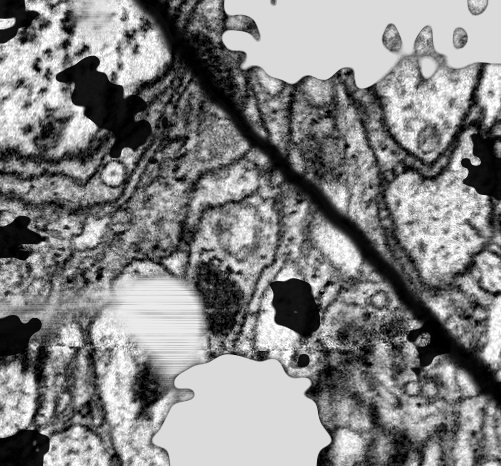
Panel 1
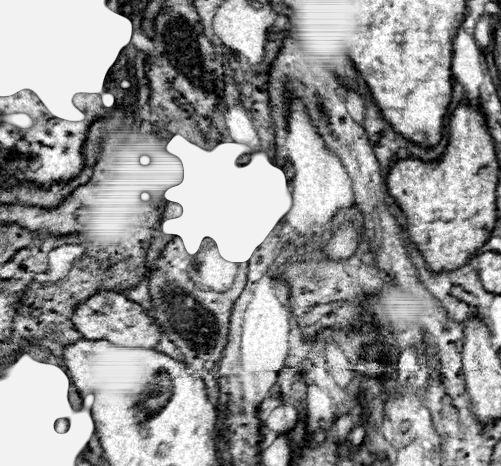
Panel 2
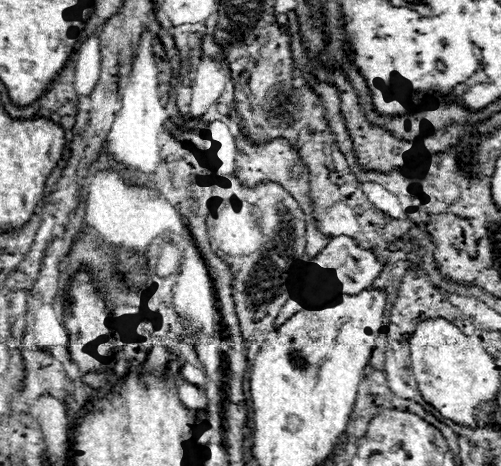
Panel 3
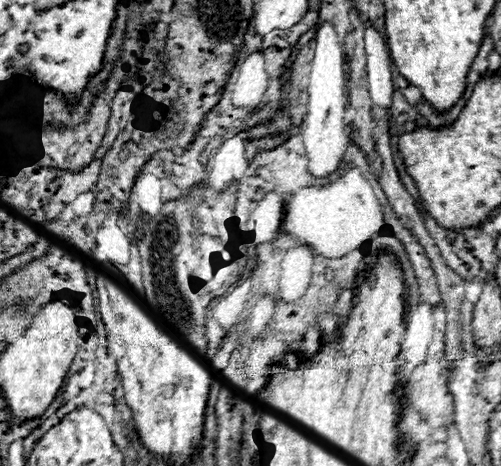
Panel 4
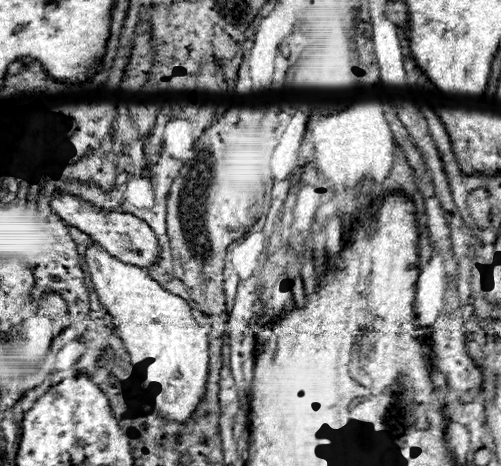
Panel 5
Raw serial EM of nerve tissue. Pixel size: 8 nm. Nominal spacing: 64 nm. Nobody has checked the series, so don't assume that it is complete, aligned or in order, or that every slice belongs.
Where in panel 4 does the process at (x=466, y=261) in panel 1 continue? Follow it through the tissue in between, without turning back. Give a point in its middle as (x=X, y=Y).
(x=458, y=168)

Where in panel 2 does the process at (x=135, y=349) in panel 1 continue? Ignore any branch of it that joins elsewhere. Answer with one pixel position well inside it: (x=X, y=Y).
(x=164, y=456)

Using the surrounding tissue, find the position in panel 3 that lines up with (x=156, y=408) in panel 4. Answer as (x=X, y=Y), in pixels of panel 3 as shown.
(x=314, y=409)

